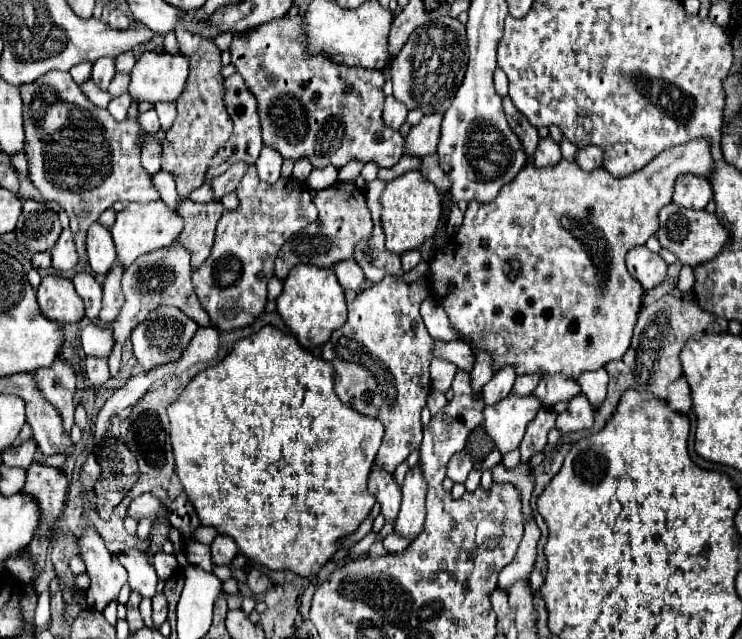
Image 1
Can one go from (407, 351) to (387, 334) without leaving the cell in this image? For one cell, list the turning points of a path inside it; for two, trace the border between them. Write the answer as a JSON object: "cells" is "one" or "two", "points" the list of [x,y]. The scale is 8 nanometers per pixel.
{"cells":"one","points":[[398,350]]}

